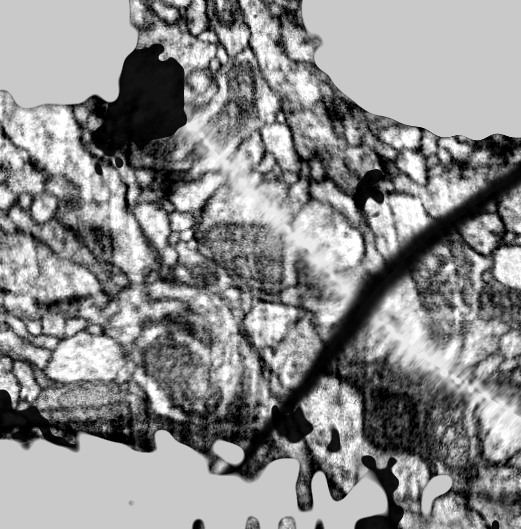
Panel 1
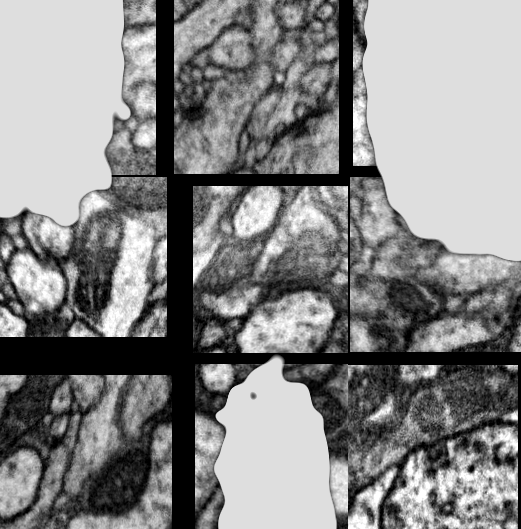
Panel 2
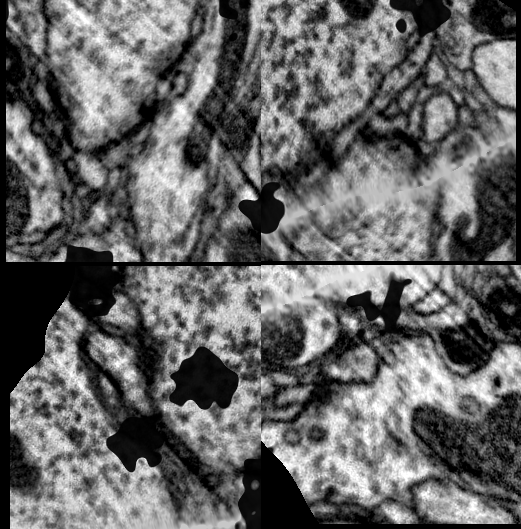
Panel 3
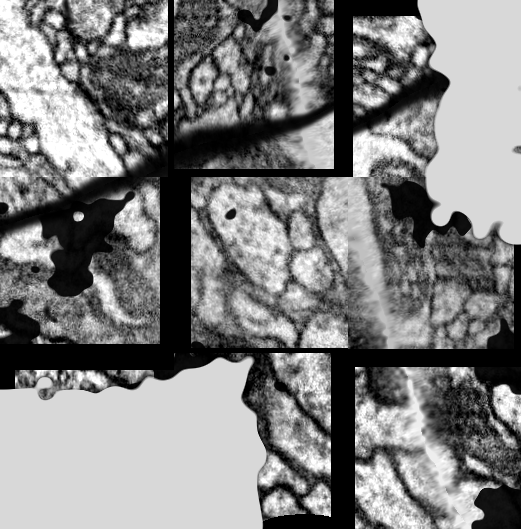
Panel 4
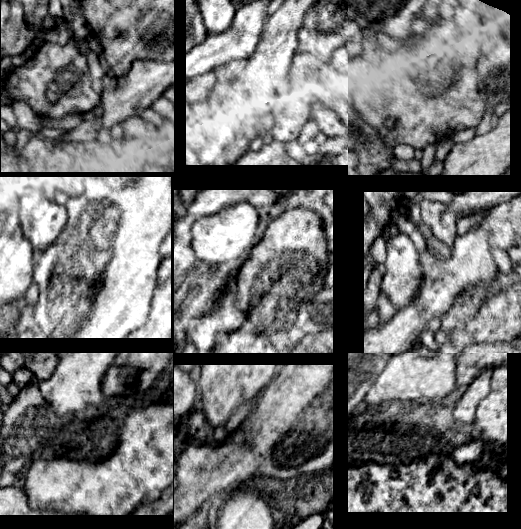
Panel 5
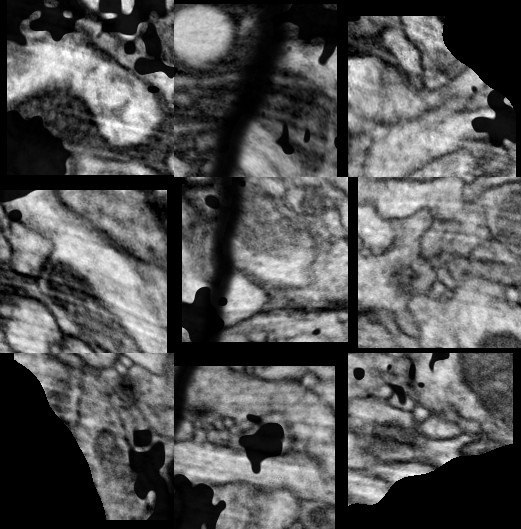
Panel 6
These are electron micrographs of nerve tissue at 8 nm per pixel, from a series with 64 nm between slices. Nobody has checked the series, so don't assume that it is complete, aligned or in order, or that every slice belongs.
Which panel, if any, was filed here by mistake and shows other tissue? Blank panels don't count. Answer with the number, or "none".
3

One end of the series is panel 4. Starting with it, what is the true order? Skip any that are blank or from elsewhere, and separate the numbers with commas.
4, 1, 5, 6, 2

